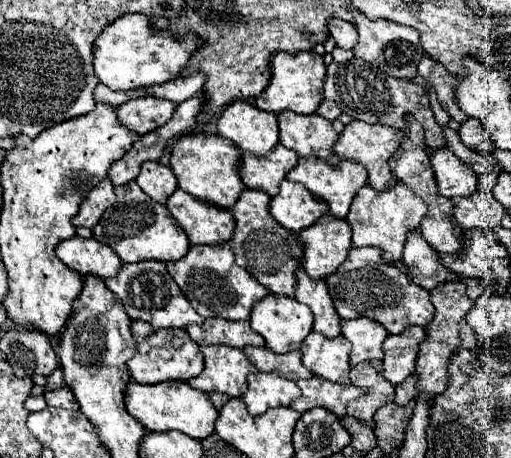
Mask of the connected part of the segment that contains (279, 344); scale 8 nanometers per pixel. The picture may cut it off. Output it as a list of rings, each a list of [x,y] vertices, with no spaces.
[[[268,294],[266,298],[262,298],[262,302],[254,306],[250,316],[250,326],[266,340],[266,348],[276,354],[288,354],[292,350],[300,350],[300,344],[312,332],[312,324],[314,324],[314,318],[306,306],[302,306],[294,298],[274,296],[274,294]]]

